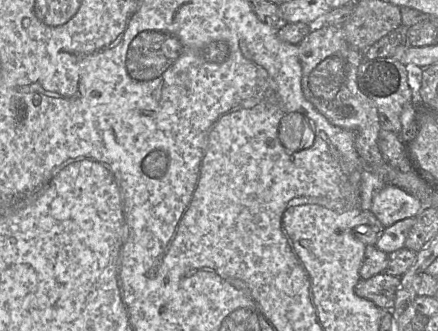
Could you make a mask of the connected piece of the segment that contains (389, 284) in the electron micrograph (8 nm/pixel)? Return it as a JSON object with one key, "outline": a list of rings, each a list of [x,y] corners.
{"outline":[[[379,273],[369,279],[360,279],[355,285],[355,293],[372,301],[381,310],[392,310],[400,285],[400,277]]]}

